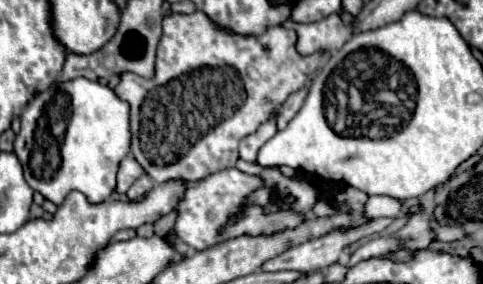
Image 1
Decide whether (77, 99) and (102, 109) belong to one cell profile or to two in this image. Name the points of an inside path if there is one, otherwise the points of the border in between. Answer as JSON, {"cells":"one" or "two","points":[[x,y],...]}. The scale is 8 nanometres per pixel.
{"cells":"one","points":[[92,100]]}

